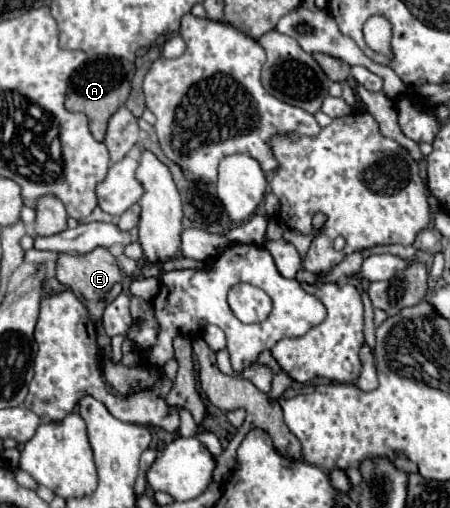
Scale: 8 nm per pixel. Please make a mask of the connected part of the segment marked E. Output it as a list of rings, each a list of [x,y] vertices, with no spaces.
[[[98,247],[98,249],[94,249],[86,255],[60,255],[58,265],[56,265],[56,277],[58,277],[60,283],[68,285],[74,293],[76,293],[76,287],[78,287],[78,299],[90,311],[90,319],[94,323],[102,319],[104,307],[122,291],[120,267],[114,259],[114,255],[104,247]]]

